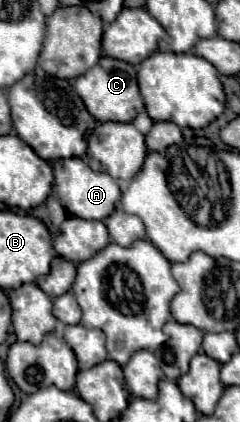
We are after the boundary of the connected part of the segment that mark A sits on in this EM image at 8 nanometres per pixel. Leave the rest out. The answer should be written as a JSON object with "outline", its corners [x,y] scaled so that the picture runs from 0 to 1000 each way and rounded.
{"outline":[[[338,374],[229,379],[221,412],[229,412],[229,455],[246,464],[246,479],[296,512],[354,521],[438,521],[496,483],[504,450],[479,422],[463,422],[446,408],[379,403],[371,389]]]}

